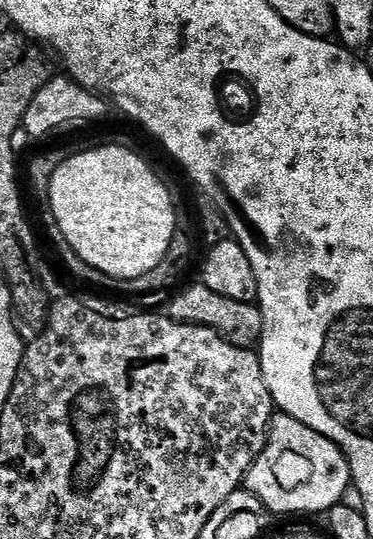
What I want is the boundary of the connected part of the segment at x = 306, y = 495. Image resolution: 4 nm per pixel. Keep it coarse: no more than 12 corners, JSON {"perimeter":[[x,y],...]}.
{"perimeter":[[277,412],[247,492],[271,513],[327,514],[344,452]]}

